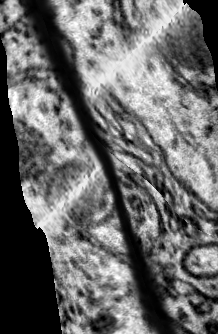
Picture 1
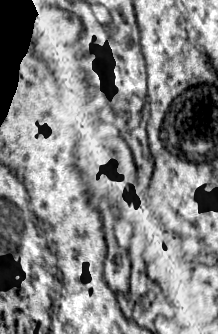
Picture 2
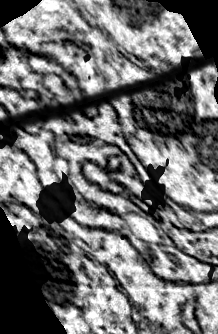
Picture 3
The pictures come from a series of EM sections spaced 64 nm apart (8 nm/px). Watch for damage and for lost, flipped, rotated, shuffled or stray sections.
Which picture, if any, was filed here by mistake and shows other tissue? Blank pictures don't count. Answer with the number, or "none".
none

